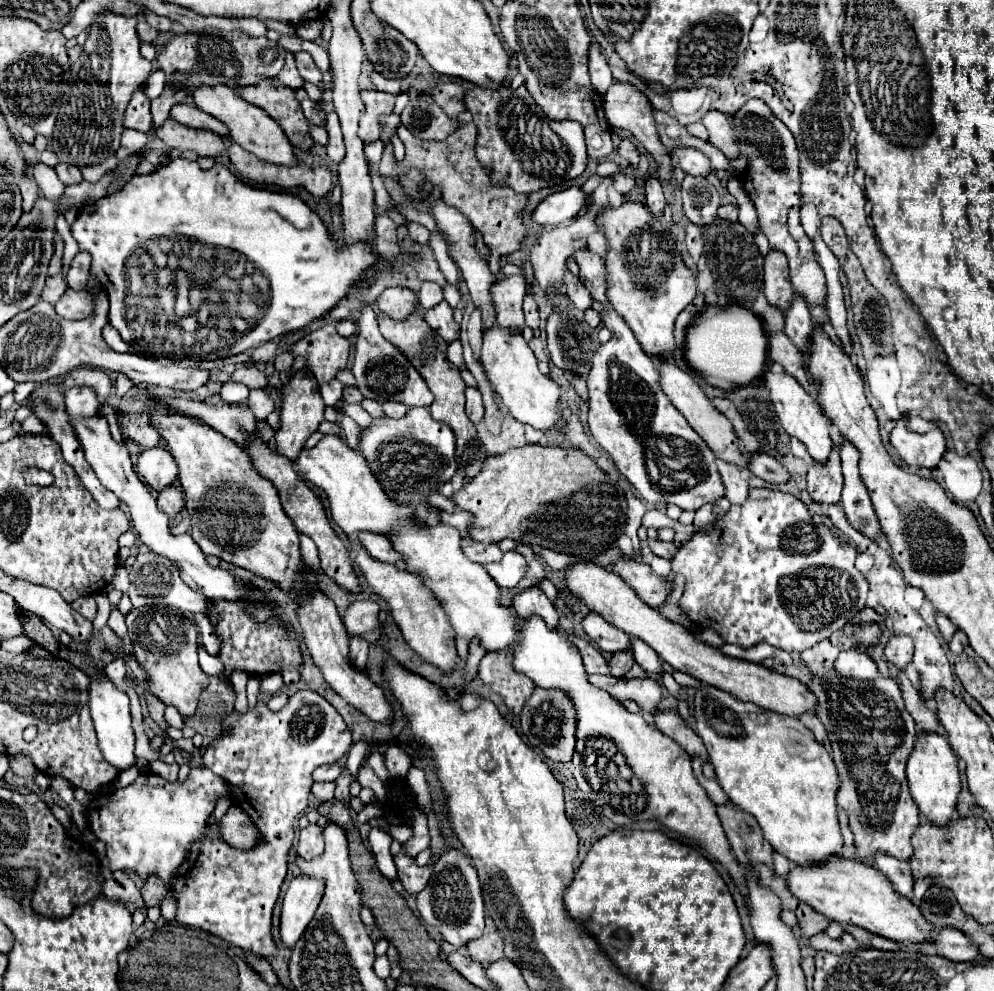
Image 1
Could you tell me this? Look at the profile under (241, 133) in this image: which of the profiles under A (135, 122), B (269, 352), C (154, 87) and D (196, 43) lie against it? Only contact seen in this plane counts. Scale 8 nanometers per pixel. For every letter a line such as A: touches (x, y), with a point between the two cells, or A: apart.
A: apart
B: apart
C: apart
D: touches (209, 84)

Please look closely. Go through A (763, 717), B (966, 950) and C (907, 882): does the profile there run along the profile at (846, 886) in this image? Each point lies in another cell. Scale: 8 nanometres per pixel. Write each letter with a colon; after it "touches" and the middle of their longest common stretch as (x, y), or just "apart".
A: touches (819, 864)
B: touches (935, 938)
C: touches (889, 879)

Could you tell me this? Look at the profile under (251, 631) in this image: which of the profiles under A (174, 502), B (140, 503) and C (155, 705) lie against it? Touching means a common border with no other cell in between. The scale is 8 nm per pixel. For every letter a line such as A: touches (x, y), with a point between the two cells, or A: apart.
A: apart
B: touches (228, 601)
C: apart

